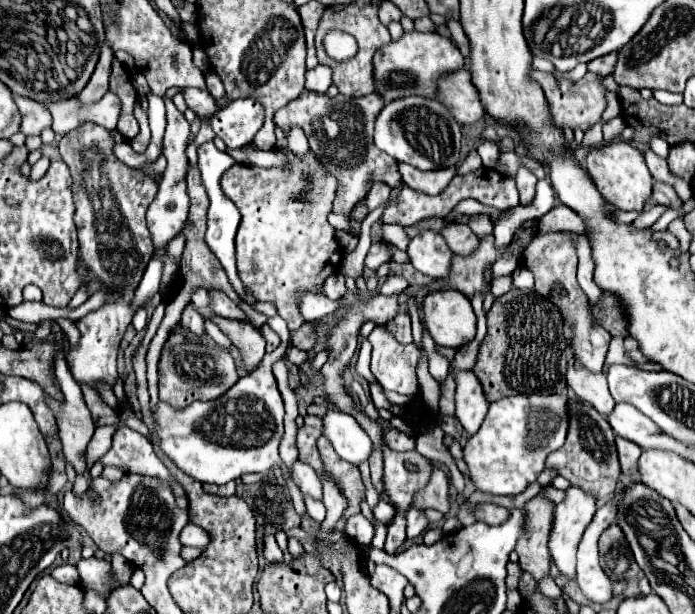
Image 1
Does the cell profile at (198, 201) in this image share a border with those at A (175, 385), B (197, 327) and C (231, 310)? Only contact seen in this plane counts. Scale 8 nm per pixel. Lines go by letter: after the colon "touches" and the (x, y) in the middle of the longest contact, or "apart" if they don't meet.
A: touches (159, 360)
B: touches (182, 312)
C: touches (224, 293)

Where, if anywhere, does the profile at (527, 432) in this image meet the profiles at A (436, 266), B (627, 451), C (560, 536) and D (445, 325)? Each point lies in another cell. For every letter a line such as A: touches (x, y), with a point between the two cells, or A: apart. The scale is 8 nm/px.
A: apart
B: apart
C: apart
D: apart

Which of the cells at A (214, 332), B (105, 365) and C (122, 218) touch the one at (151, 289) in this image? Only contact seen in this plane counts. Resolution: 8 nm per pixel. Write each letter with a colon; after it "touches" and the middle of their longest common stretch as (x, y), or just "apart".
A: apart
B: touches (132, 305)
C: touches (141, 278)

